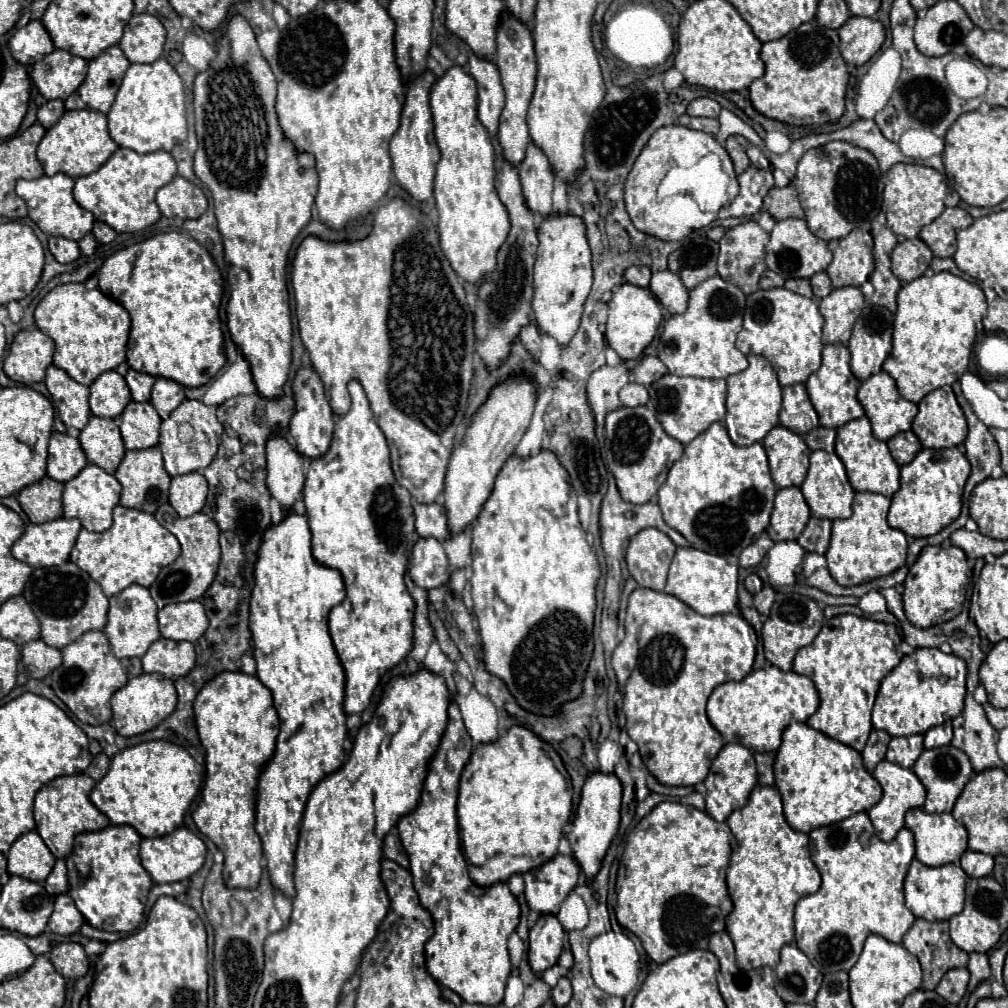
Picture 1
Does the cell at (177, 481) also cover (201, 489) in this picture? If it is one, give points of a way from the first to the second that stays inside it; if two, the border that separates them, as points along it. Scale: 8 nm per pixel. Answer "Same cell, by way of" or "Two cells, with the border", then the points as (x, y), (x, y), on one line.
Same cell, by way of (189, 487)

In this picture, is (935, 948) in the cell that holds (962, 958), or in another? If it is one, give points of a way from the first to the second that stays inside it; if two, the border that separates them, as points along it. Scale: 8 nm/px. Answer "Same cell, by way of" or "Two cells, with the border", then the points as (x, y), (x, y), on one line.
Same cell, by way of (950, 963)

